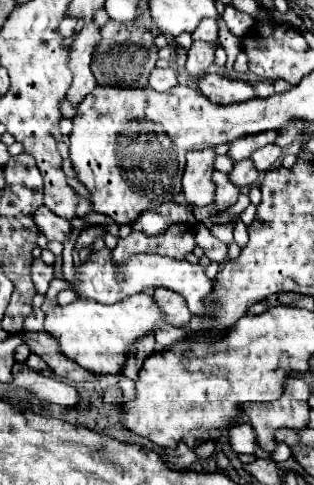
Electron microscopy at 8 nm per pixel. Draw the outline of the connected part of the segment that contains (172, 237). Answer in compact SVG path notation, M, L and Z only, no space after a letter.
M183 223L171 225L165 233L157 235L155 239L157 239L157 245L151 251L159 253L159 255L173 257L173 259L185 259L185 255L197 247L193 229Z

